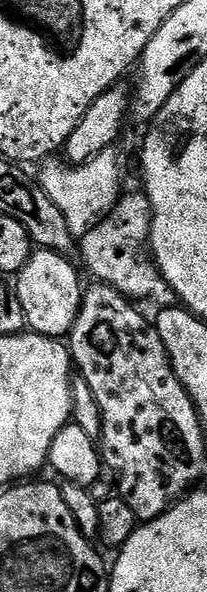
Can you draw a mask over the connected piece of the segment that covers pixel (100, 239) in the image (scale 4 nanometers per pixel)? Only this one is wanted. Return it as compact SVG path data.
M144 192L122 194L110 212L79 239L79 252L90 273L100 284L111 286L137 303L150 299L158 310L180 306L178 295L162 276L149 252L150 223L153 209Z

